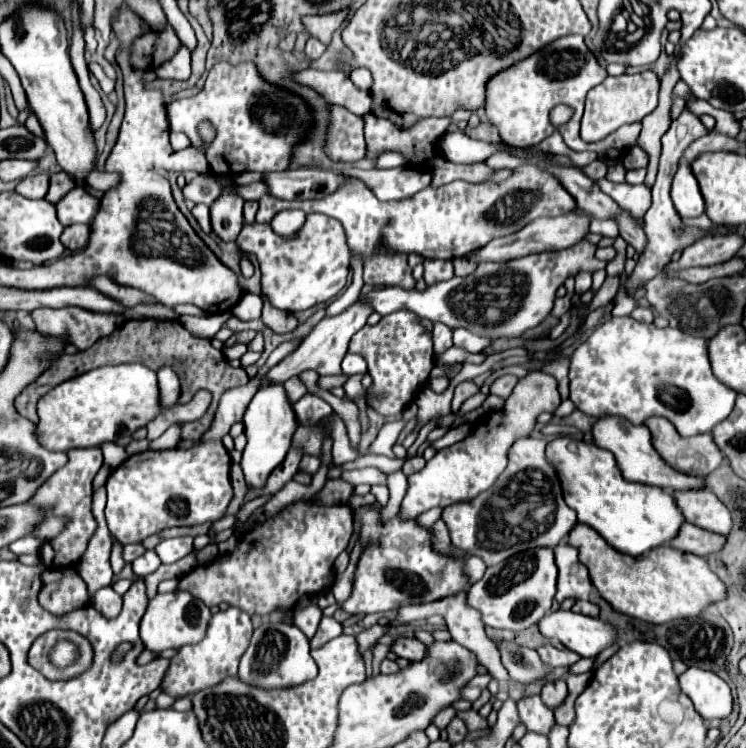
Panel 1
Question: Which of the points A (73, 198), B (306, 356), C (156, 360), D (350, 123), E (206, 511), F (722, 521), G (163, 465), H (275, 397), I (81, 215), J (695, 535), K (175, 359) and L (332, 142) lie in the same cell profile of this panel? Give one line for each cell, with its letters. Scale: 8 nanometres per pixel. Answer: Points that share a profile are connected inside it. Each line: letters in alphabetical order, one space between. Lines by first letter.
A I
B
C K
D L
E G
F
H
J

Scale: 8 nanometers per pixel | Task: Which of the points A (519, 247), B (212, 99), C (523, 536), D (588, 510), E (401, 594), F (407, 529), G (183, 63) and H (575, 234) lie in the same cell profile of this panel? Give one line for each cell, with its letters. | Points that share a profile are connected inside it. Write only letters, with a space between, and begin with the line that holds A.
A H
B
C
D
E F
G

